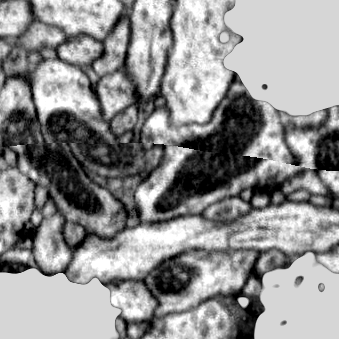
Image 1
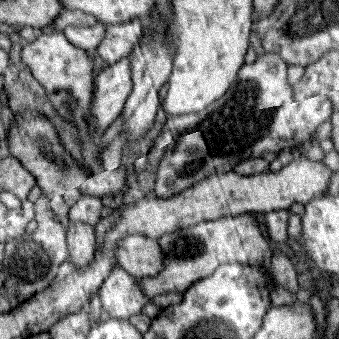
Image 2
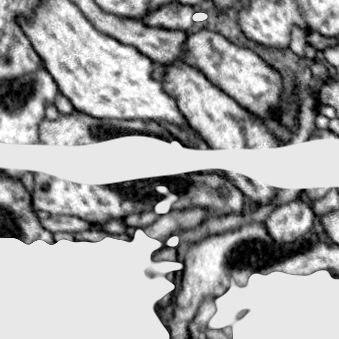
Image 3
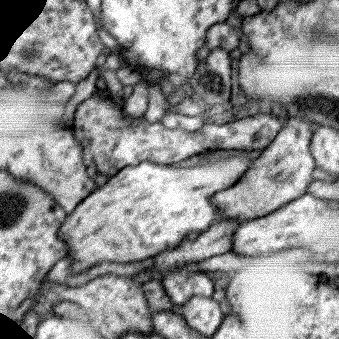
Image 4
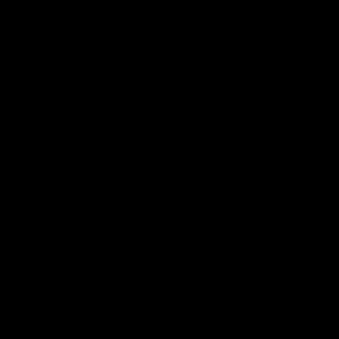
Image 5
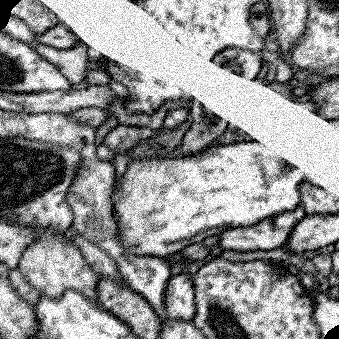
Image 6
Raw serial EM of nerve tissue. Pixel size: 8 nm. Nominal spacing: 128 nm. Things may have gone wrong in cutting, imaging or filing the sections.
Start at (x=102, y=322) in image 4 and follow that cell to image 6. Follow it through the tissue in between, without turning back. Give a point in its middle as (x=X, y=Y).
(x=52, y=263)

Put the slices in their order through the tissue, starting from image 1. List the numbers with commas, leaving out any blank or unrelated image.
1, 2, 3, 4, 6

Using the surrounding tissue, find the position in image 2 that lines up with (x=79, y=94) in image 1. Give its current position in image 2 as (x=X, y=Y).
(x=90, y=76)

